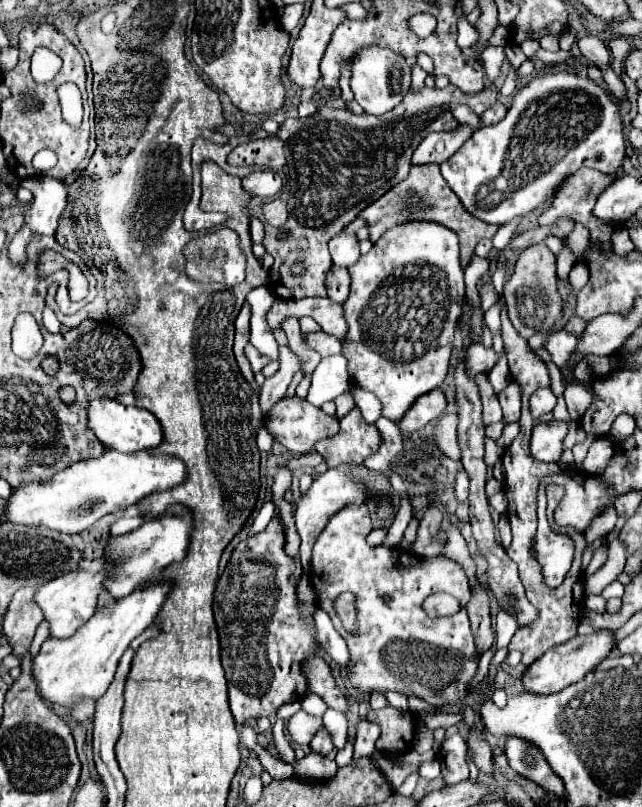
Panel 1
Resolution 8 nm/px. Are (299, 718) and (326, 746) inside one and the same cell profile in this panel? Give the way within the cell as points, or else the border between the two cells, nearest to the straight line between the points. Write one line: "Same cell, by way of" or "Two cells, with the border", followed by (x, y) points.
Two cells, with the border (309, 748), (312, 738), (314, 738), (316, 732), (318, 732), (318, 730), (323, 725)

